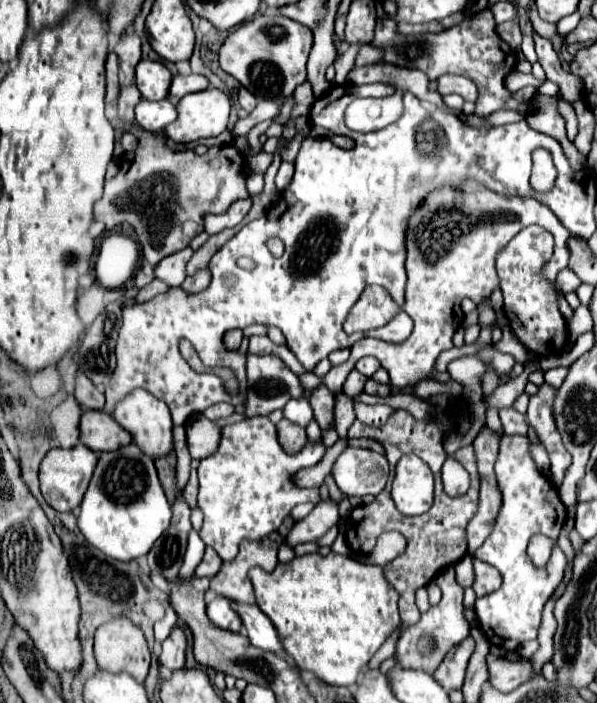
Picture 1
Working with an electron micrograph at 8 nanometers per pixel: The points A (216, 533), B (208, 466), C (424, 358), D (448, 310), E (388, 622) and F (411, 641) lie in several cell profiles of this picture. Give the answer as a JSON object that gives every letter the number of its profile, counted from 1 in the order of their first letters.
{"A":1,"B":1,"C":2,"D":2,"E":3,"F":4}

